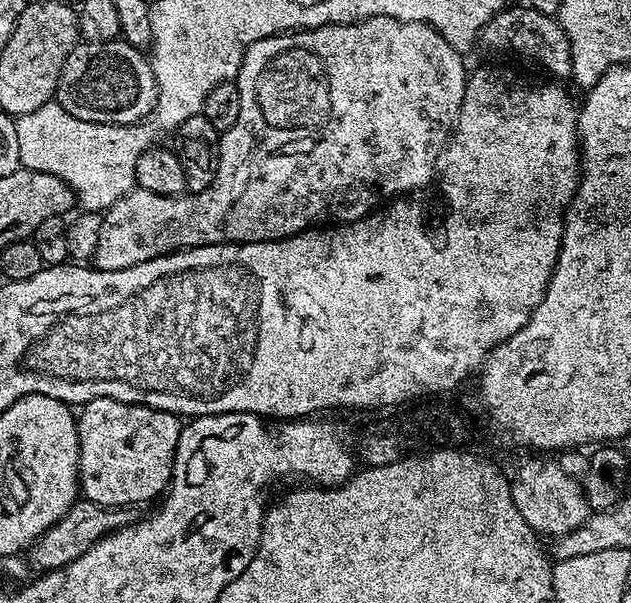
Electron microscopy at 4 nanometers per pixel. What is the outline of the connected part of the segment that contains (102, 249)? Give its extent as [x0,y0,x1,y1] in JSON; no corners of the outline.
[92,16,468,270]

